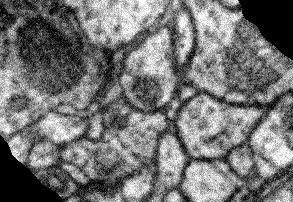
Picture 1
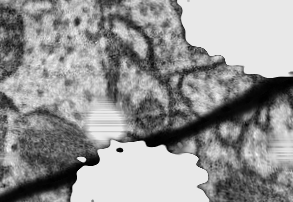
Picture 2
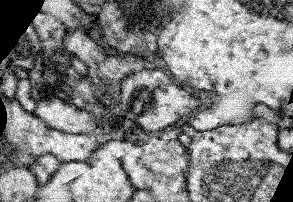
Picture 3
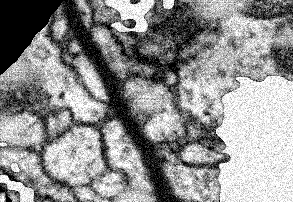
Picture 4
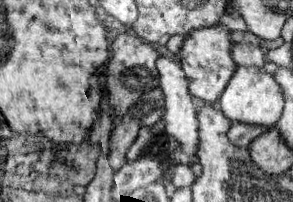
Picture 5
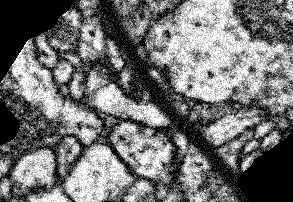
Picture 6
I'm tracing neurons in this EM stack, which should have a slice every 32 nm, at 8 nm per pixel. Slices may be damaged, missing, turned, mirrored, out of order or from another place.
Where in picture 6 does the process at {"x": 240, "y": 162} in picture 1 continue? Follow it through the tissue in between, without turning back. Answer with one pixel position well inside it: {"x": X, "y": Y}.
{"x": 141, "y": 196}

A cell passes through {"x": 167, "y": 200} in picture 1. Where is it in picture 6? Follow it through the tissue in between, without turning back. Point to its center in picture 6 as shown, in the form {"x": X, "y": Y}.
{"x": 68, "y": 149}

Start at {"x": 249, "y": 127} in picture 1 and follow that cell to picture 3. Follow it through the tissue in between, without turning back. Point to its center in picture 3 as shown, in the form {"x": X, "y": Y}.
{"x": 155, "y": 163}

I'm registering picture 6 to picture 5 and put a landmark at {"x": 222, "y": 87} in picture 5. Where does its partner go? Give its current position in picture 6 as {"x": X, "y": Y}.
{"x": 119, "y": 153}

